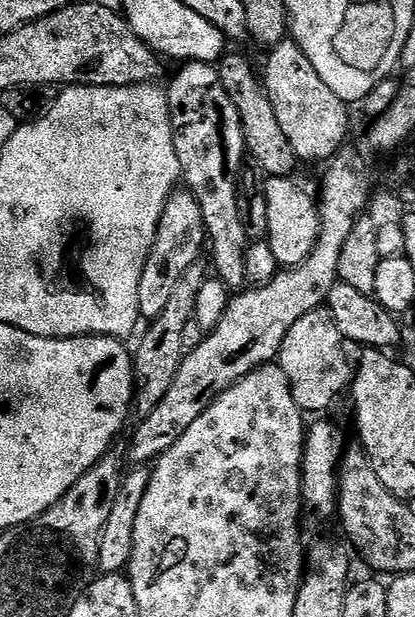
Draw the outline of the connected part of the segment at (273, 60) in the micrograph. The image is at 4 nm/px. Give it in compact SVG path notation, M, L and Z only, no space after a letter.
M294 38L282 40L272 45L267 56L267 65L261 68L263 89L269 94L269 102L273 102L273 114L277 114L277 122L289 144L293 146L296 157L303 160L327 160L335 156L343 148L347 135L351 132L351 112L348 101L337 98L329 86L317 74L317 66L309 62L305 50Z

